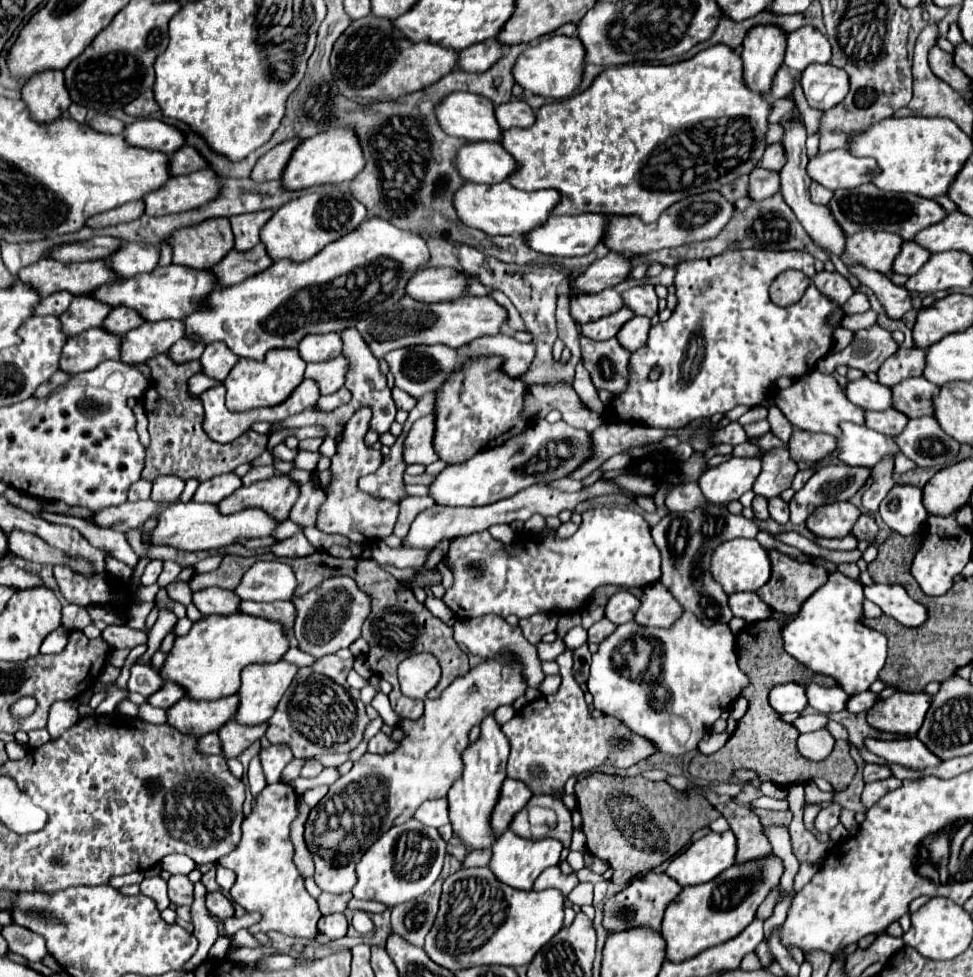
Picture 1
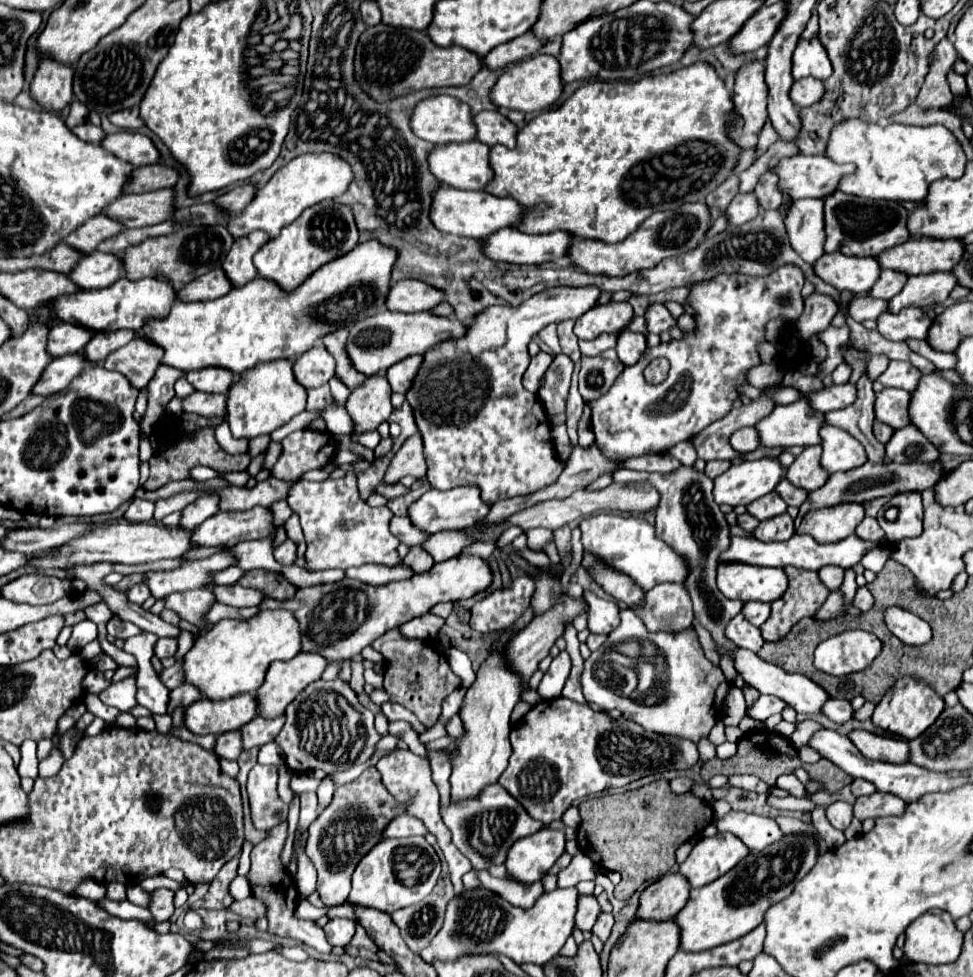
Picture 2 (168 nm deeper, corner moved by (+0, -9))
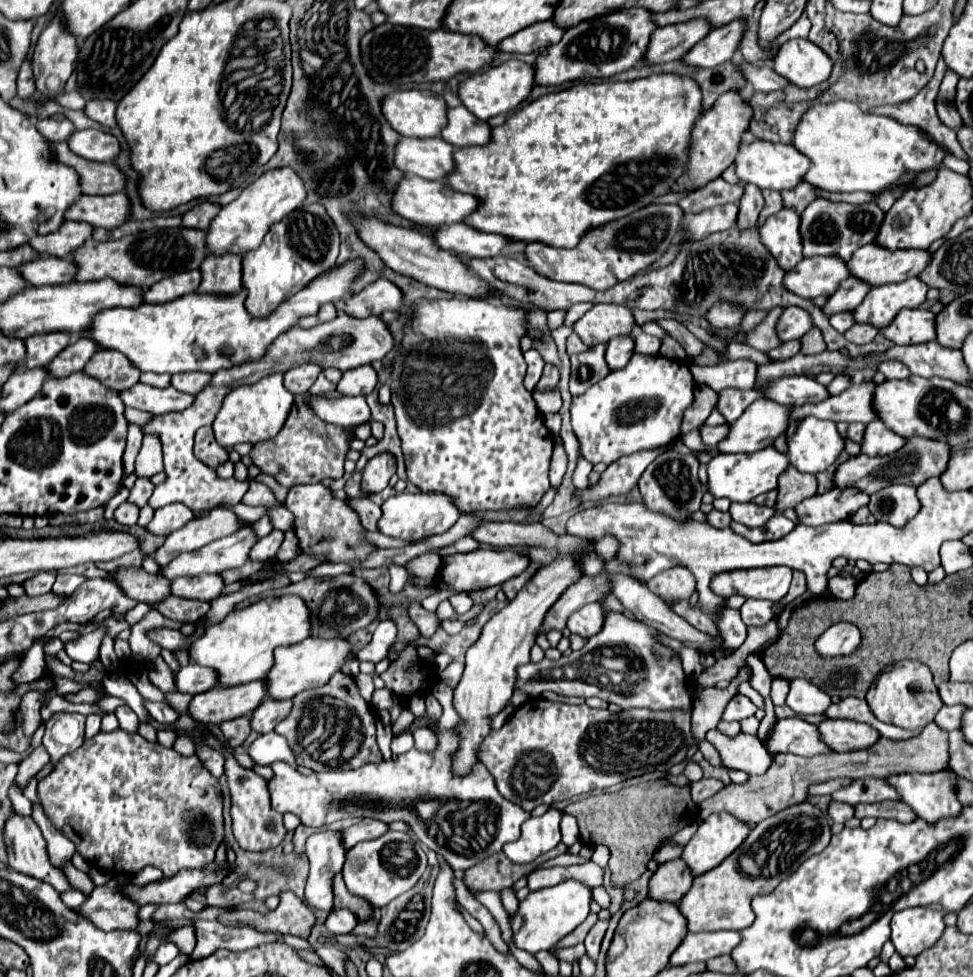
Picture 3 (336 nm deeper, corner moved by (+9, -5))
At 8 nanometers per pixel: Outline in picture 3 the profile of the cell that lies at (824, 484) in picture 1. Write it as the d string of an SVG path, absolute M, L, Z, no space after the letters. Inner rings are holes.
M912 437L906 441L906 445L892 453L892 455L884 455L884 457L868 457L868 455L858 455L858 457L850 457L848 461L844 461L842 465L838 465L836 473L834 473L834 485L840 489L846 487L854 487L864 491L866 495L872 495L888 485L912 485L918 487L924 481L928 481L930 477L940 477L946 469L950 457L950 447L940 443L940 441L932 441L932 439L924 439L924 437Z

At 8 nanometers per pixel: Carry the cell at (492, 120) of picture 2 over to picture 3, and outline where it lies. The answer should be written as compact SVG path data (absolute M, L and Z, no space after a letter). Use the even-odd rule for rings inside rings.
M466 107L448 109L448 127L442 131L442 139L454 147L466 145L484 145L492 141L492 127L468 113Z

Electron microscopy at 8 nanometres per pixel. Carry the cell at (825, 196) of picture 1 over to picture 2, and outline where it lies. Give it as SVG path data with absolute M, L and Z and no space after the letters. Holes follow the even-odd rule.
M797 199L791 203L785 215L785 229L791 249L805 261L815 263L823 251L823 201L821 199Z

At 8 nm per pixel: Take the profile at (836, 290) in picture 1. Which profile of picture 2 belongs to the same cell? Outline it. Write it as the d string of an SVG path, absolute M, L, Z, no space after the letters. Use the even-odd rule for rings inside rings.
M811 293L805 299L805 309L795 323L795 331L799 339L807 343L809 337L825 331L831 319L835 317L835 313L837 313L837 303L833 303L833 299L819 293Z

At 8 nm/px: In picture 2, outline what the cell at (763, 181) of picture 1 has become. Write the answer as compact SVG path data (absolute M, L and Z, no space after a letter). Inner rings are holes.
M747 193L747 195L735 195L733 201L729 203L725 215L727 215L729 225L739 227L739 225L745 225L747 221L755 219L759 211L761 211L761 207L759 207L755 195Z

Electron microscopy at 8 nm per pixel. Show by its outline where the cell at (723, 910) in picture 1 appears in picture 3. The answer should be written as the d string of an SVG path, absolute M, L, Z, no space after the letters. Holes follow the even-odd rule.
M810 803L788 807L770 819L756 825L748 839L724 861L706 875L694 877L690 891L678 903L680 913L688 921L690 933L710 931L742 931L754 921L750 907L752 897L772 893L784 879L788 879L808 857L820 853L830 843L828 817Z

